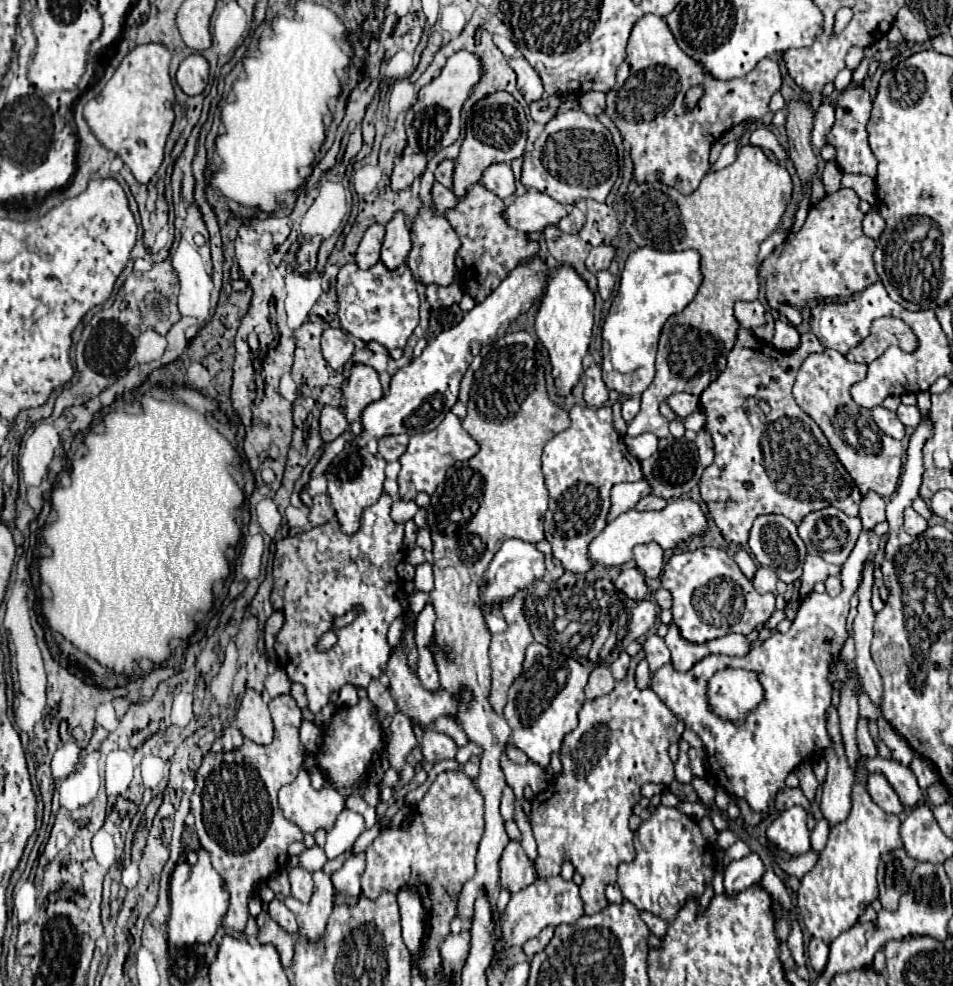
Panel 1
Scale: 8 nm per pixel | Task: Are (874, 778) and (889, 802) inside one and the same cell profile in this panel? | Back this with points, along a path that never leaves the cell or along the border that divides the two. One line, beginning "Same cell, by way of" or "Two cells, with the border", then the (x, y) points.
Same cell, by way of (883, 791)

